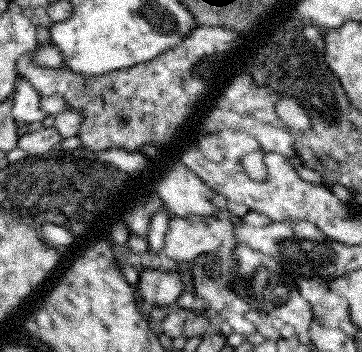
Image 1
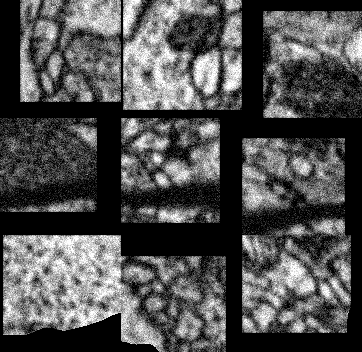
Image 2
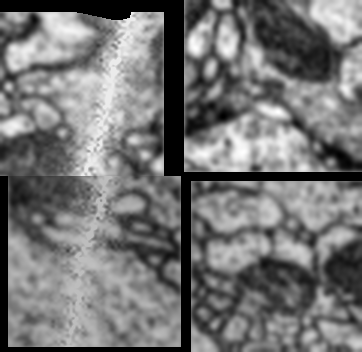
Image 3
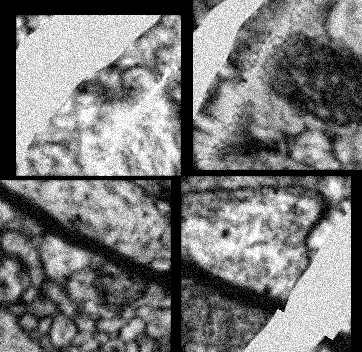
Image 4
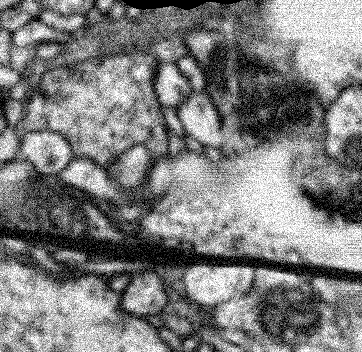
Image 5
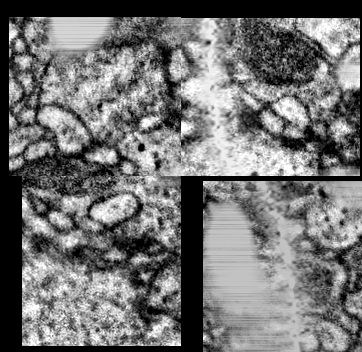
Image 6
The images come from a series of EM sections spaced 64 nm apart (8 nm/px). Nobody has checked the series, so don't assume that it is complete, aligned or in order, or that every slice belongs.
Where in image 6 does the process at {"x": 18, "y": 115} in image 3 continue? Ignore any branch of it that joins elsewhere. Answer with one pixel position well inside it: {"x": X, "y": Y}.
{"x": 42, "y": 149}

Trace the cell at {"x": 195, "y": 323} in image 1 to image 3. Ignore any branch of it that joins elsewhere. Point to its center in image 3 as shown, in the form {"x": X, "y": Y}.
{"x": 203, "y": 314}

